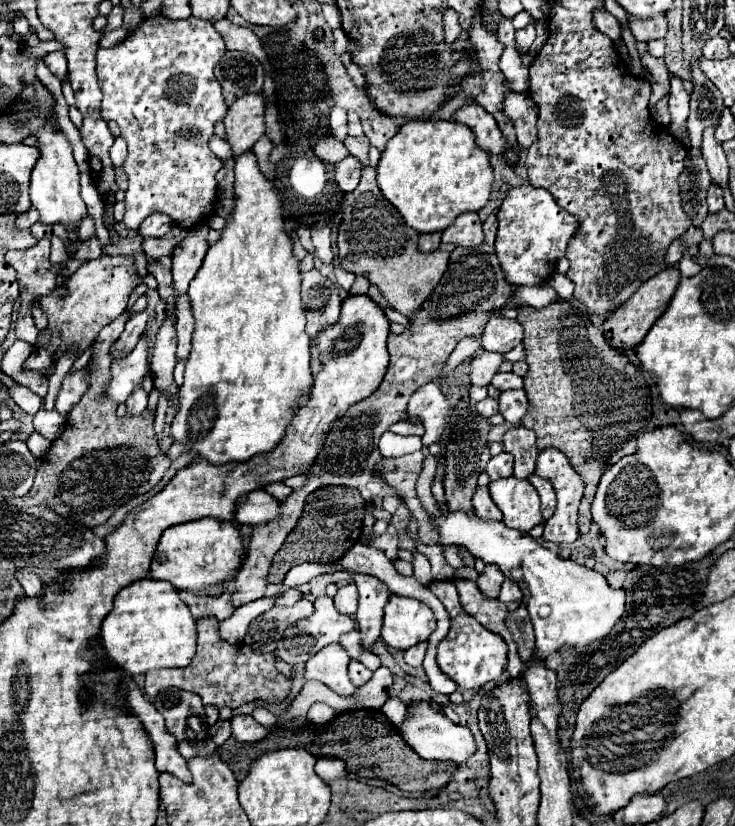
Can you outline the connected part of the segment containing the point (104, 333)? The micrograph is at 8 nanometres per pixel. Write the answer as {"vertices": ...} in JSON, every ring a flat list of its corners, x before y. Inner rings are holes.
{"vertices":[[128,310,100,330,94,342,94,356,90,360,94,370,90,374,88,392,68,414,68,422,60,438,52,442,38,468,32,490,22,498,8,498,8,504,34,506,46,502,56,514,66,514,68,518,76,518,88,528,94,528,106,522,126,500,152,490,168,472,170,458,158,446,158,436,154,432,154,410,118,418,118,404,104,400,104,384,108,384,108,368,112,364,110,346,122,334,126,320]]}

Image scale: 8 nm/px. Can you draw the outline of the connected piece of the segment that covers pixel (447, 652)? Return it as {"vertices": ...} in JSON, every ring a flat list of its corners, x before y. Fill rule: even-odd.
{"vertices":[[434,580,430,584,430,590,440,598,440,602,450,614,450,632,438,644,436,660,440,670,450,676,460,688,482,688,486,682,498,680,500,674,506,670,506,642,462,610,456,586,450,580]]}

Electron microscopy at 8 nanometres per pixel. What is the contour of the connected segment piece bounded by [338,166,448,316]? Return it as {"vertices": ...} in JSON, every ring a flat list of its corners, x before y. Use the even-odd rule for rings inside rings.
{"vertices":[[362,168,360,186,344,196,344,220,338,230,340,266,346,272,368,278,378,286,388,304,404,316,412,316,432,294,448,266,448,252,418,252,418,232,404,224,400,212,384,198,376,184,376,168]]}

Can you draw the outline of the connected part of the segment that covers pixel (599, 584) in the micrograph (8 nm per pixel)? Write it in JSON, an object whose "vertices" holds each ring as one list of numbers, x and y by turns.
{"vertices":[[438,502,438,516,432,516,432,520,438,530,436,544,462,546,484,564,498,566,506,578,520,586,536,632,538,660,546,660,548,654,570,644,586,648,604,638,624,614,624,590,610,588,600,572,560,558,556,552,540,546,526,532,512,530,498,520,480,520,478,516,452,512,446,508,446,502]]}

